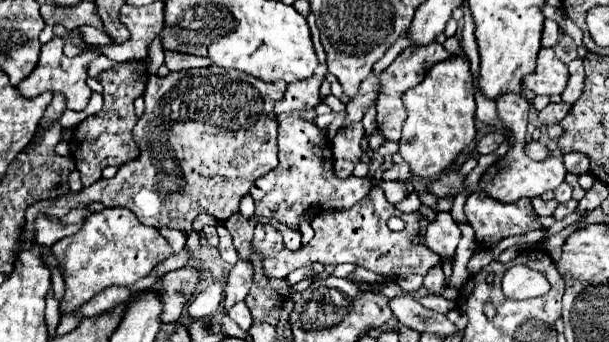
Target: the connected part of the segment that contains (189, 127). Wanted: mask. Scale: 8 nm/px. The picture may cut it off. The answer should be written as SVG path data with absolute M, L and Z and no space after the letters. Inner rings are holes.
M220 66L200 68L198 72L196 70L170 72L164 78L150 74L144 90L146 110L134 128L134 140L140 148L140 156L136 160L122 164L116 176L110 180L98 180L92 186L82 188L80 192L68 192L58 198L34 202L26 214L24 246L20 246L20 250L28 250L32 246L34 240L32 222L38 212L62 218L78 204L90 204L90 202L128 208L138 216L142 224L154 228L162 228L162 226L176 228L186 232L188 238L196 236L192 222L200 212L208 212L216 218L232 216L234 212L238 212L238 202L244 194L248 194L254 180L278 166L278 146L276 146L278 122L274 118L272 108L274 102L284 96L284 92L286 92L284 82L266 84L240 70L224 70Z

